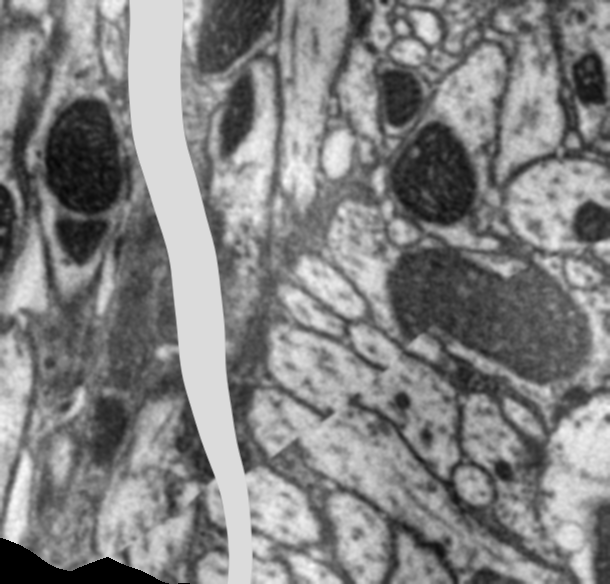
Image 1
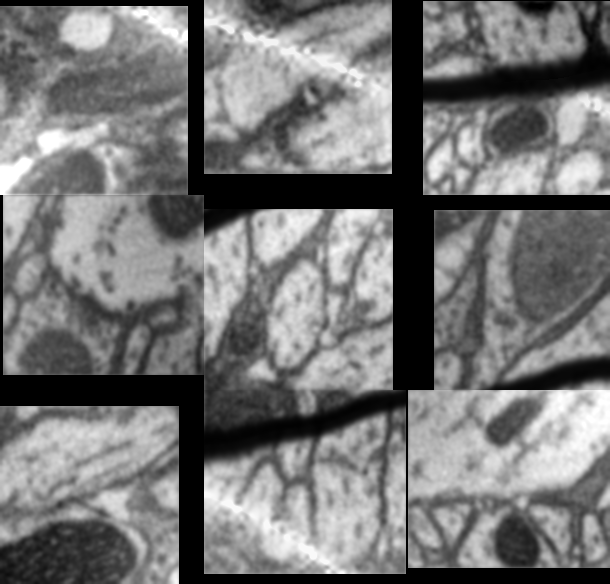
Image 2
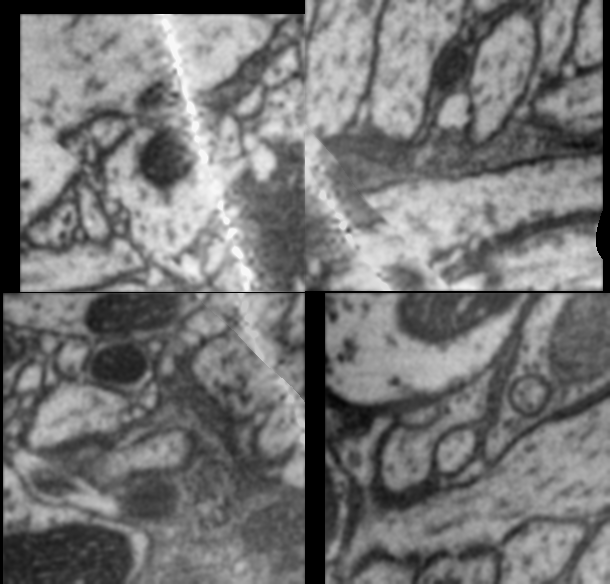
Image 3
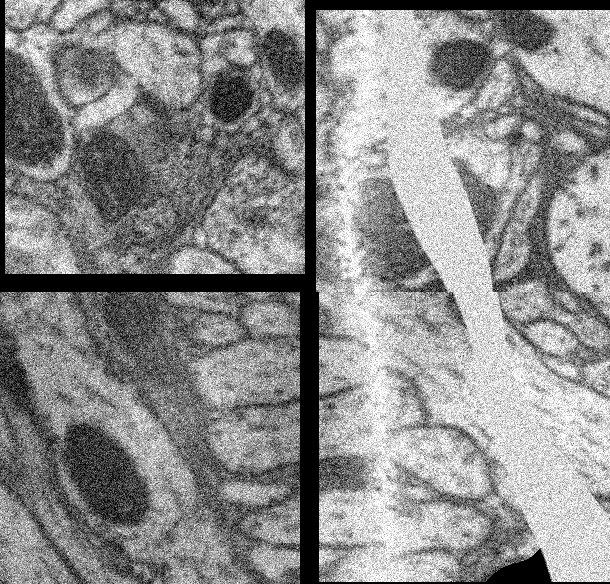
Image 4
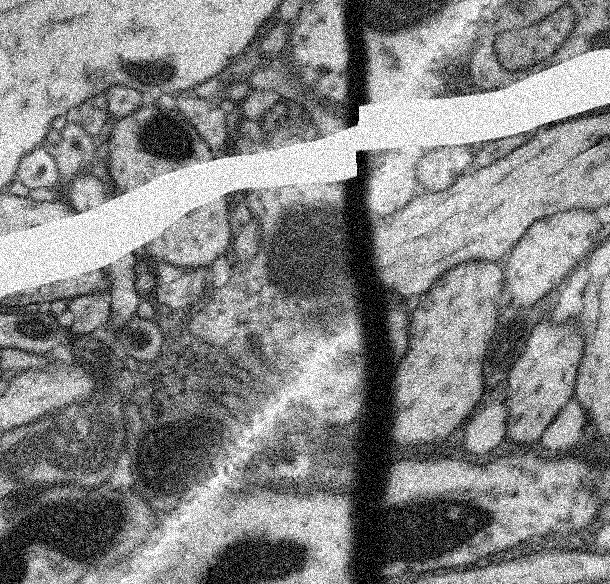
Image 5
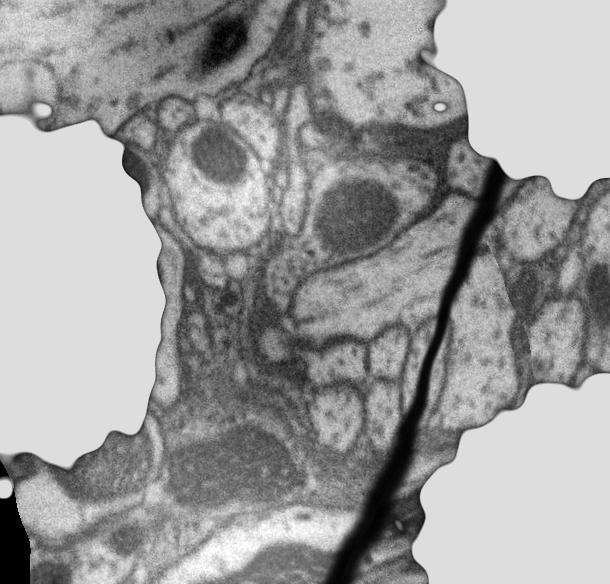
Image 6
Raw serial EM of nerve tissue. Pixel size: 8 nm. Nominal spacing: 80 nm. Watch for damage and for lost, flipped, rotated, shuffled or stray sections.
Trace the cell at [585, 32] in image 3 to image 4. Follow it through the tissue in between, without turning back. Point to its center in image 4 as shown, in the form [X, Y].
[428, 575]

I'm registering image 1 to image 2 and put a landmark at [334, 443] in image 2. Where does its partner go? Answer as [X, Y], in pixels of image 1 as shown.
[349, 368]

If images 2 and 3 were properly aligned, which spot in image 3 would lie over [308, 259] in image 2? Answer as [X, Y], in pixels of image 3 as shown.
[557, 581]

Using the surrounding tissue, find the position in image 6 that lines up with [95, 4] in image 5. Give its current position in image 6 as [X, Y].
[130, 15]

